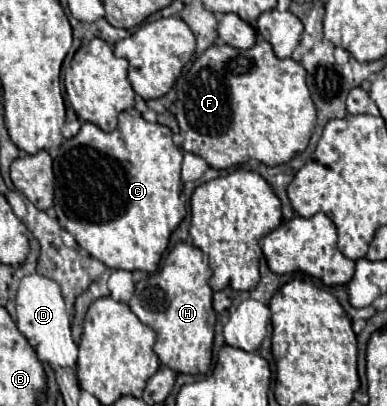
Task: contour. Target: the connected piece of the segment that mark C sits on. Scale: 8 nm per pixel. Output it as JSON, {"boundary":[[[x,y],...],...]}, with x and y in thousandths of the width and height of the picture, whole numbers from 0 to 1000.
{"boundary":[[[318,273],[302,318],[287,328],[261,323],[240,303],[214,303],[209,323],[158,357],[158,377],[137,397],[147,441],[142,520],[158,559],[194,584],[204,608],[287,663],[364,663],[395,672],[411,658],[442,574],[478,534],[478,505],[463,490],[473,377],[442,337],[437,313],[385,303],[354,273]]]}

